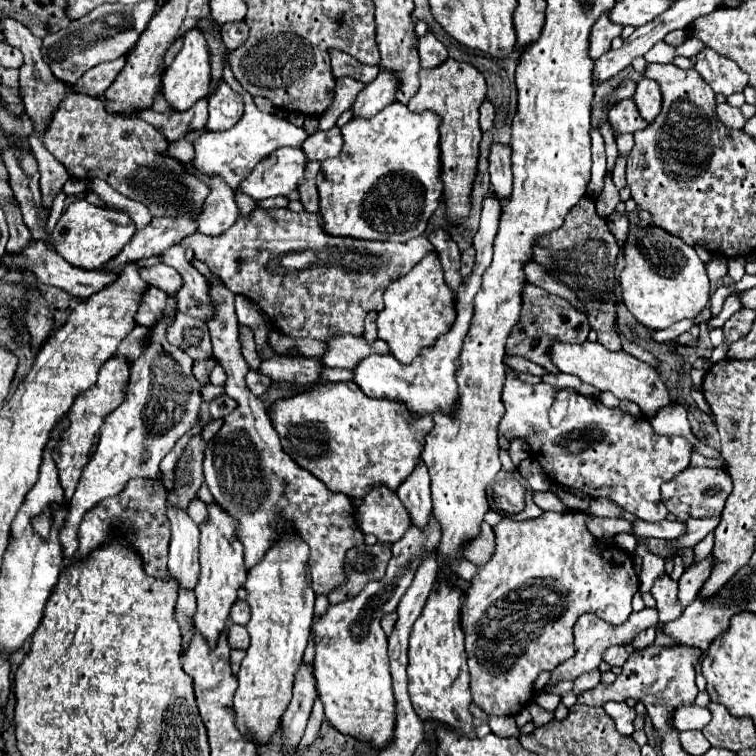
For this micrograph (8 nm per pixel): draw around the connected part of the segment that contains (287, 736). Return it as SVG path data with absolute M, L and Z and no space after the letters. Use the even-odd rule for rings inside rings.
M303 663L295 673L293 697L283 715L281 737L283 737L283 749L287 749L287 753L291 753L291 749L295 749L297 743L301 741L315 699L317 699L317 689L315 689L313 667Z

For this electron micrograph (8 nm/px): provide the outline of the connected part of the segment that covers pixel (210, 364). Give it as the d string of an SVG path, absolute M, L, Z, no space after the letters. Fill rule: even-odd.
M211 359L211 361L195 361L193 373L195 373L195 377L199 377L199 381L203 381L203 385L205 385L205 383L209 383L209 373L211 373L213 367L215 367L215 359Z

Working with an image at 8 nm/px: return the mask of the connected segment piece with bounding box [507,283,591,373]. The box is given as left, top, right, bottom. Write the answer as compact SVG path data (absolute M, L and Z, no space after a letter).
M525 283L521 319L507 339L507 355L527 357L529 361L533 361L537 365L543 365L549 373L559 373L559 369L555 369L555 365L551 365L551 361L545 361L551 357L551 341L583 343L583 341L587 341L589 329L591 327L587 325L587 317L583 313L579 313L575 307L571 307L565 299L551 295L541 287Z

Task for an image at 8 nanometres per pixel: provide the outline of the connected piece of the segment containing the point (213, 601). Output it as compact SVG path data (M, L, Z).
M209 505L209 519L199 525L201 543L199 543L199 565L201 577L195 587L197 613L195 629L205 637L205 641L215 647L221 633L229 627L229 611L237 601L237 591L243 587L247 571L243 567L243 545L235 539L237 521L229 517L219 505Z

